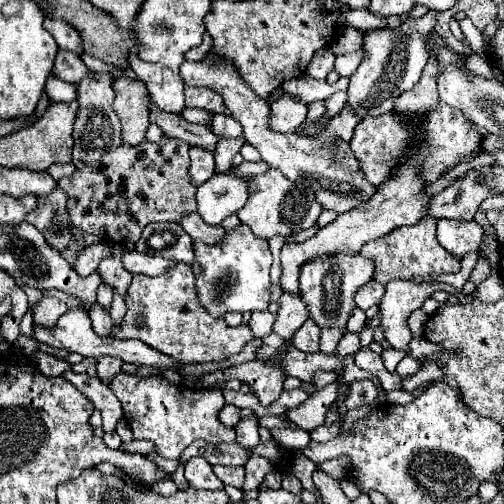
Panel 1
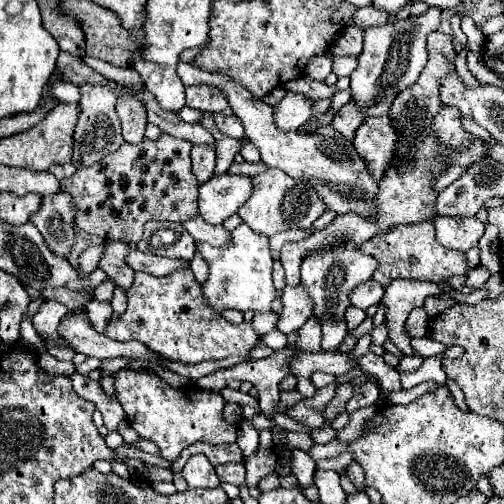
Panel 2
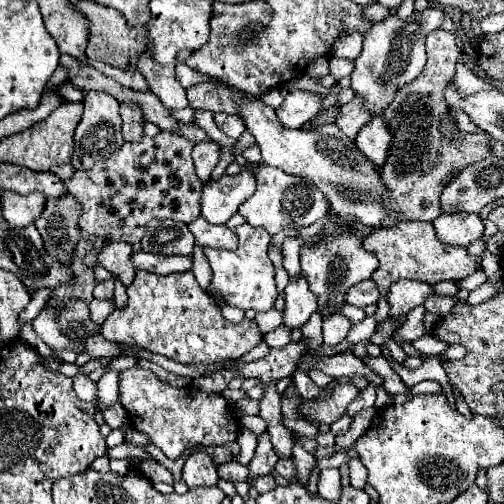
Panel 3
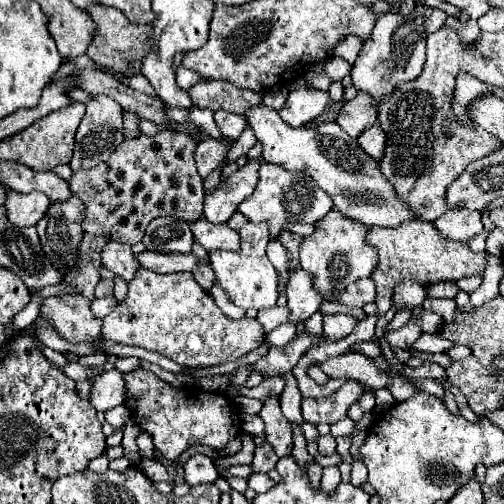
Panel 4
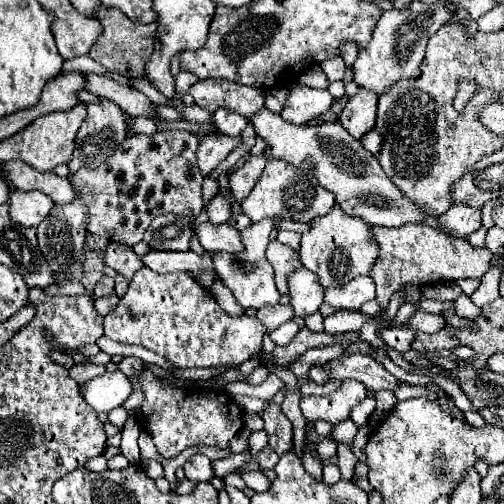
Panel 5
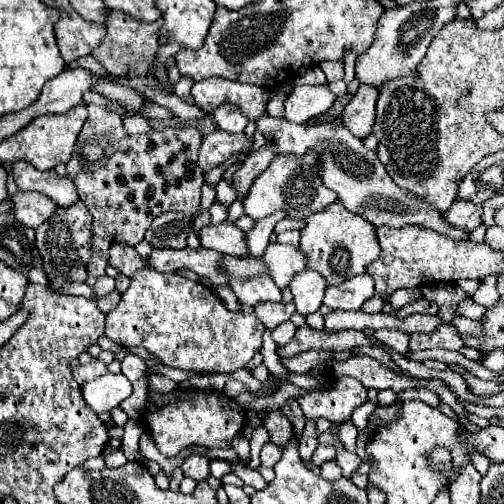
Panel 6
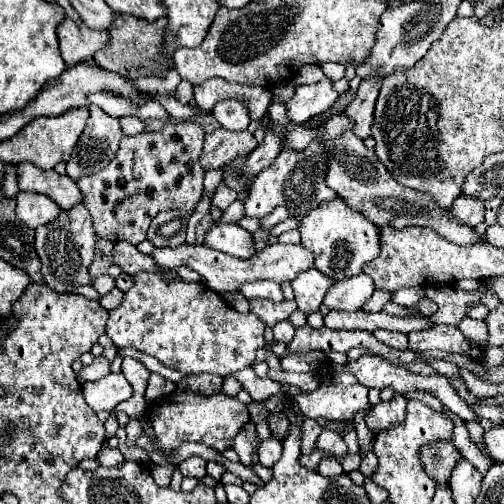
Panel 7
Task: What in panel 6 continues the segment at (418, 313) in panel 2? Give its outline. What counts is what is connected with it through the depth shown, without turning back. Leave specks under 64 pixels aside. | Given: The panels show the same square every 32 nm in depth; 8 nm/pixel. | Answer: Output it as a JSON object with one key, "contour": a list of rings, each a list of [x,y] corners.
{"contour":[[[376,330],[374,336],[376,336],[376,340],[380,340],[400,354],[408,352],[408,340],[410,340],[410,336],[404,334],[404,332],[400,332],[400,330]]]}

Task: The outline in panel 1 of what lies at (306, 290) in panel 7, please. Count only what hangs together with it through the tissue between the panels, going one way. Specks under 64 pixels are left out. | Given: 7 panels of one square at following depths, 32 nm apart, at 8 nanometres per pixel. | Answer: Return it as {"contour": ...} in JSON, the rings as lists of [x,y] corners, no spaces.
{"contour":[[[284,292],[278,302],[280,302],[280,310],[276,314],[274,332],[290,340],[294,332],[306,322],[308,306],[302,298],[302,292]]]}

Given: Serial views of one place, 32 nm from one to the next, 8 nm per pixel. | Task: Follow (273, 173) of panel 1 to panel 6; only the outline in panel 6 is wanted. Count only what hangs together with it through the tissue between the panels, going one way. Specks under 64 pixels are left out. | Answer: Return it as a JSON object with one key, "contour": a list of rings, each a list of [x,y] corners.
{"contour":[[[310,150],[304,156],[296,156],[296,154],[276,156],[272,160],[272,164],[254,180],[254,184],[248,192],[248,196],[242,200],[242,204],[244,204],[244,212],[254,220],[270,216],[278,208],[284,208],[290,218],[304,220],[312,212],[326,208],[334,200],[336,200],[336,192],[332,192],[330,188],[326,188],[322,184],[320,160],[318,160],[316,152]]]}

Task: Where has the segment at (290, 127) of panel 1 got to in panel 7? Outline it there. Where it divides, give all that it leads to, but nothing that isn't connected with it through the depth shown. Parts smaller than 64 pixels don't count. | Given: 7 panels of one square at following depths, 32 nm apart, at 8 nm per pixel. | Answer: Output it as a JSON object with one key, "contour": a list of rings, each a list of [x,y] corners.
{"contour":[[[328,76],[316,84],[298,86],[292,100],[286,104],[288,116],[296,124],[302,124],[316,114],[326,112],[336,102],[336,98],[338,98],[338,92],[334,88],[334,82]]]}

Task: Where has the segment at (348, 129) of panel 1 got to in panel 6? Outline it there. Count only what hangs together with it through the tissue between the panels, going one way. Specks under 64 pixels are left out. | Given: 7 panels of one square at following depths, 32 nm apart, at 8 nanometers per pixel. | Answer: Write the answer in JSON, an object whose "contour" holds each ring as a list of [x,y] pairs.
{"contour":[[[360,84],[358,92],[342,112],[342,120],[346,122],[350,132],[362,140],[372,132],[376,100],[378,100],[378,88]]]}

